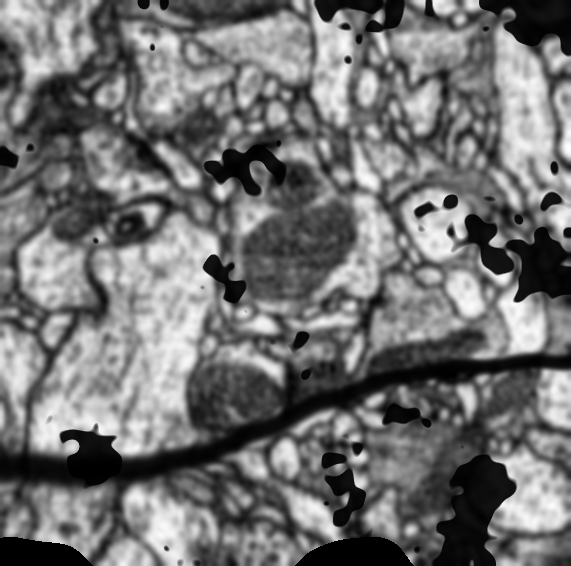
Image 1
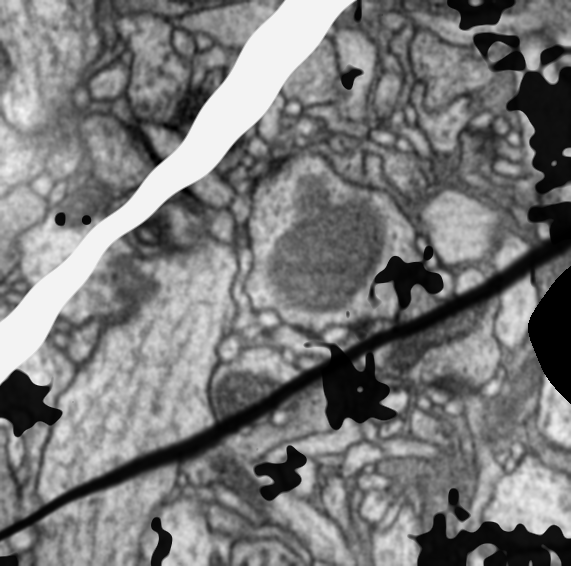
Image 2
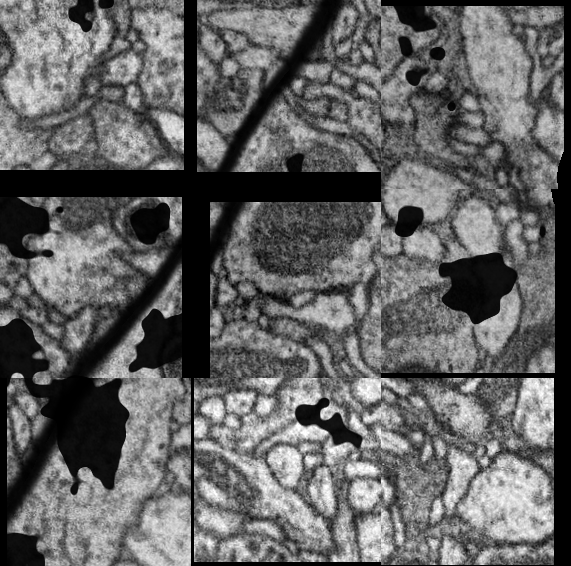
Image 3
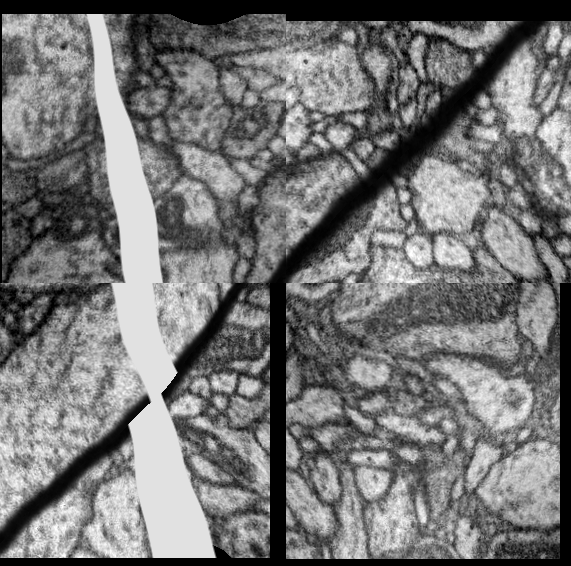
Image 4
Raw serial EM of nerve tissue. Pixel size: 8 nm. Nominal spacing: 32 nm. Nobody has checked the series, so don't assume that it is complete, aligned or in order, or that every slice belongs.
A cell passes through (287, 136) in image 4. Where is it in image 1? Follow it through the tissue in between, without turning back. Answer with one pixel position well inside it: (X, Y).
(247, 87)

